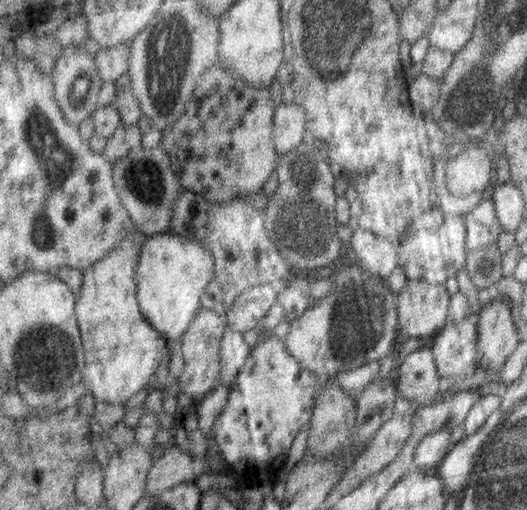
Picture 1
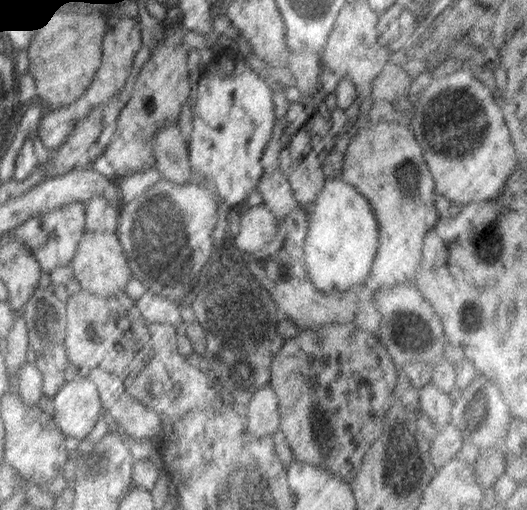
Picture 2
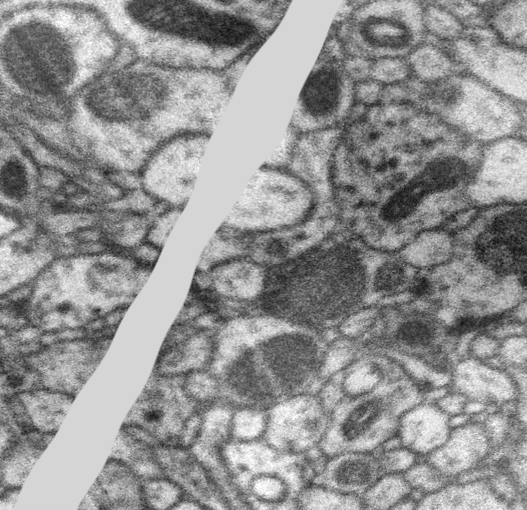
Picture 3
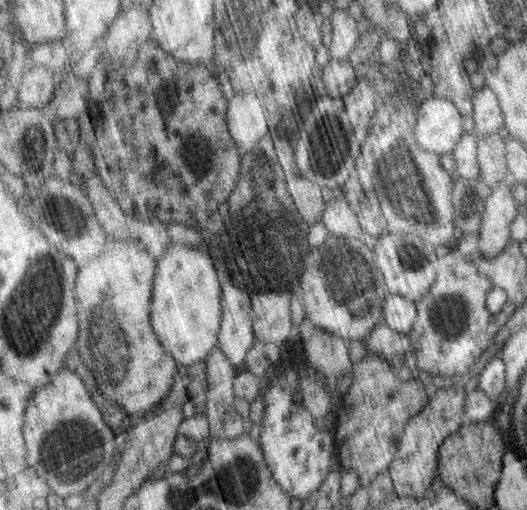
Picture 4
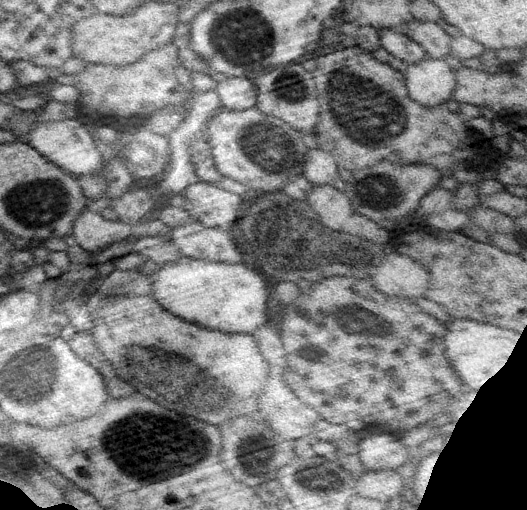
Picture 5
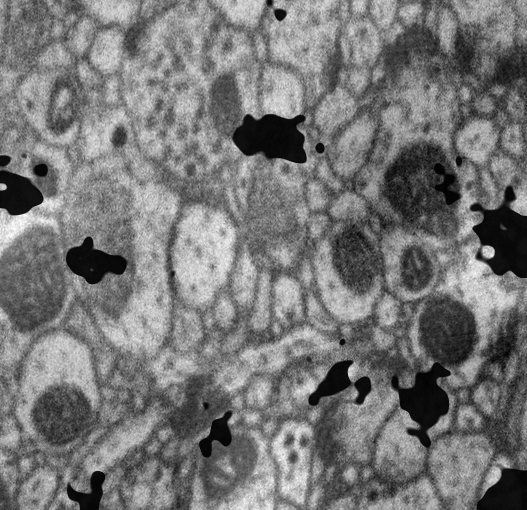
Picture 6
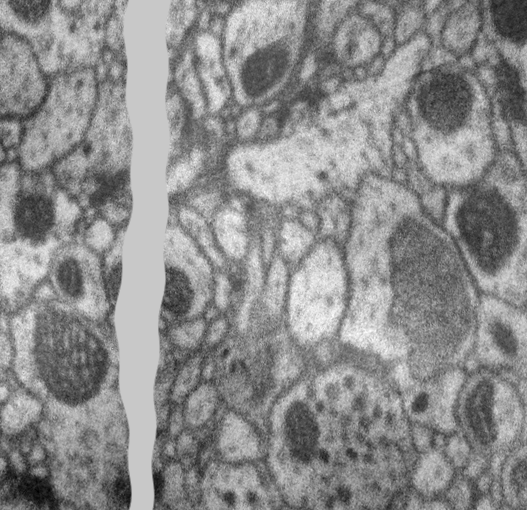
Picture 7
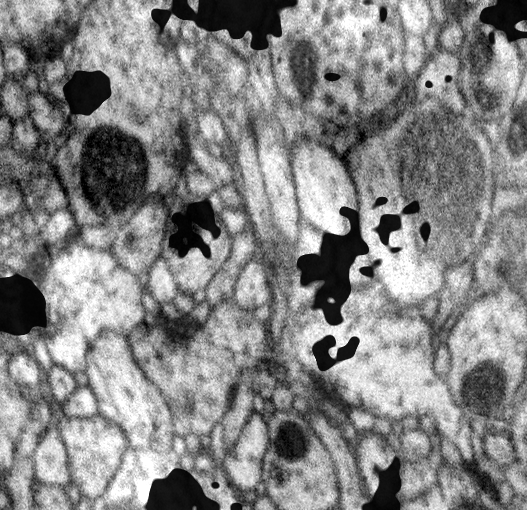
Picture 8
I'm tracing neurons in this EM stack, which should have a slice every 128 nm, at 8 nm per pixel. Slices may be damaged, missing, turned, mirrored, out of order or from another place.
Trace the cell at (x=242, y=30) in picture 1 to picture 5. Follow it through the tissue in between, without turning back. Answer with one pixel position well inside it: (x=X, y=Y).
(x=485, y=354)

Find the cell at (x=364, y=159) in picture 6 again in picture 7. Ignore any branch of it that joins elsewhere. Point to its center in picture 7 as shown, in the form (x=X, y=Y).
(x=188, y=373)

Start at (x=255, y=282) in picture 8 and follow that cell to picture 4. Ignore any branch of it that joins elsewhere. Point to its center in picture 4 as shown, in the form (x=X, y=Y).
(x=273, y=321)

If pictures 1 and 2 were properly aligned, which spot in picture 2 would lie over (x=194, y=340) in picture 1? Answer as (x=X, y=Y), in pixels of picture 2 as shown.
(x=315, y=174)

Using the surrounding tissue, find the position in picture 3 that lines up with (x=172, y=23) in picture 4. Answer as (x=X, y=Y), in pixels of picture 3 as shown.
(x=525, y=166)

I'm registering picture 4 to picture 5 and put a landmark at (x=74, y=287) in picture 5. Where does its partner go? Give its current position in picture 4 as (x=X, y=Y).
(x=168, y=421)

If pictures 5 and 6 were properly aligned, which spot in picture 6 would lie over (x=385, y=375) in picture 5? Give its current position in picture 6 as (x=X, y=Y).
(x=179, y=86)

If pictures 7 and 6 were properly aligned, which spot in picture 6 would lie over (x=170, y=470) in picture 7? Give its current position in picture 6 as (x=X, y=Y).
(x=364, y=64)

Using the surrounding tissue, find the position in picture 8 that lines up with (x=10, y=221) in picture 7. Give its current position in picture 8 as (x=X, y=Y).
(x=77, y=319)

